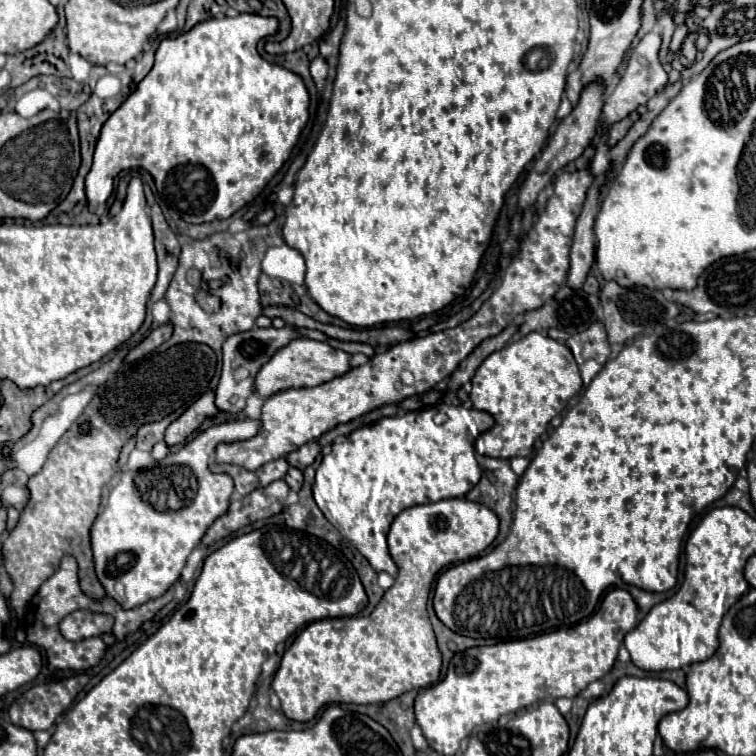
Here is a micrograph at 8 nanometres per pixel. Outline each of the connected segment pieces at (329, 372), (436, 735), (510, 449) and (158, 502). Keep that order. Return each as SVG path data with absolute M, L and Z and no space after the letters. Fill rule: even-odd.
M299 337L299 339L293 339L289 345L285 345L283 349L279 349L271 357L271 361L261 367L261 371L255 377L255 389L263 397L271 397L273 393L277 393L281 389L289 389L289 387L295 387L295 389L315 387L315 385L321 385L321 383L327 383L335 377L345 375L353 367L351 359L353 357L349 353L345 353L341 349L333 349L327 343Z
M611 589L603 597L599 611L571 629L461 651L451 659L445 677L415 697L417 725L431 749L441 755L455 755L459 741L481 725L481 721L495 721L541 699L575 697L591 681L607 675L625 633L635 625L637 605L633 597L625 589Z
M529 333L501 351L491 353L481 363L471 383L473 407L491 413L495 419L495 425L477 438L476 452L511 459L531 455L533 443L545 433L549 421L557 417L581 389L581 375L567 345L543 333Z
M231 421L213 425L199 433L195 439L191 439L187 445L183 445L177 453L171 453L153 467L121 473L117 485L111 489L105 509L97 515L91 527L91 549L99 583L103 585L109 597L119 601L123 609L133 609L137 605L161 597L179 579L189 553L201 541L207 527L229 509L233 495L233 479L225 473L211 473L209 457L215 453L215 447L219 443L245 441L255 437L257 431L259 421ZM115 581L123 585L125 595L115 595Z

